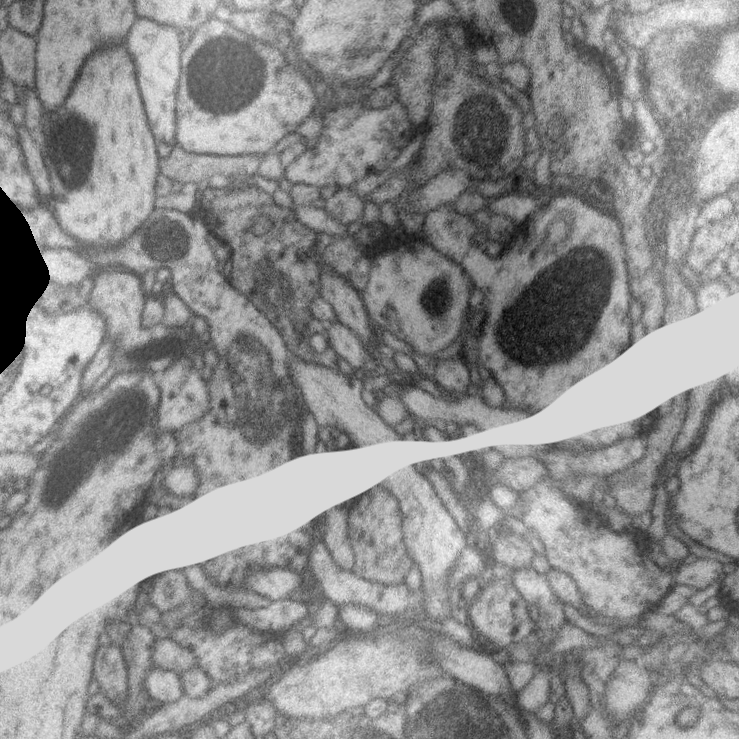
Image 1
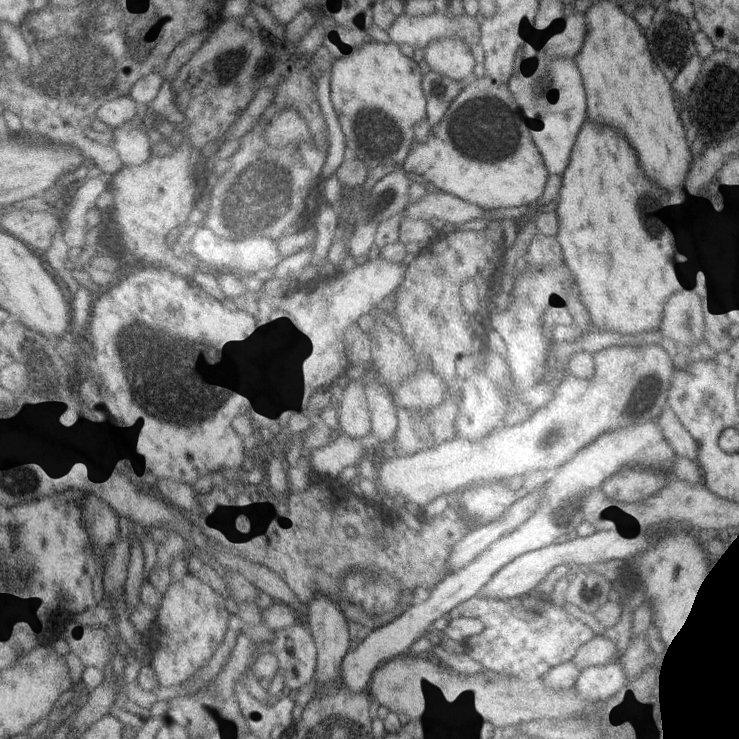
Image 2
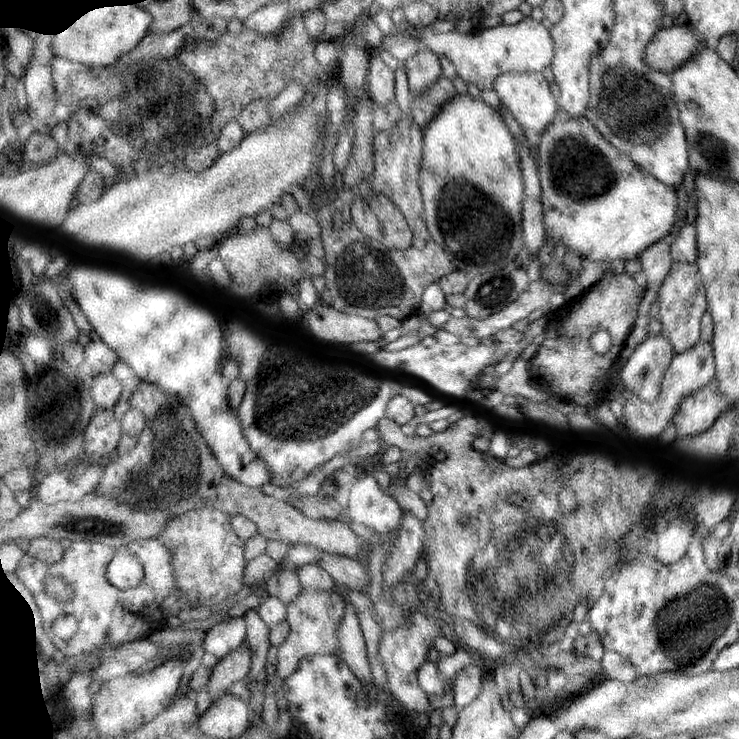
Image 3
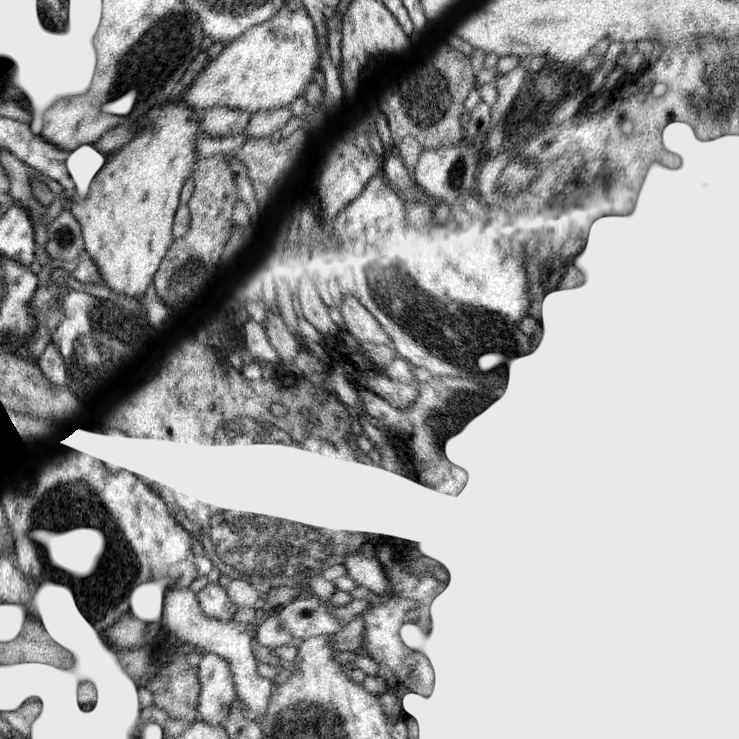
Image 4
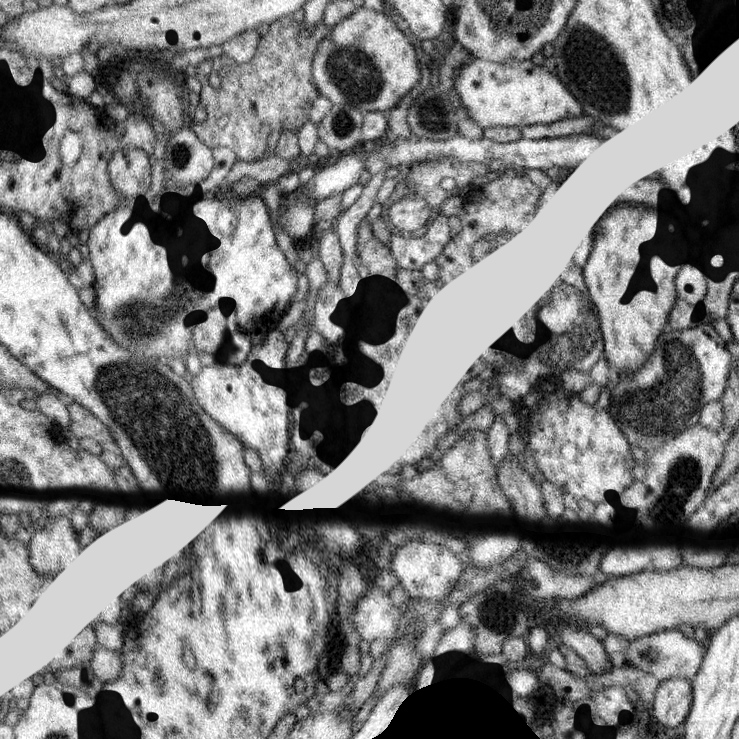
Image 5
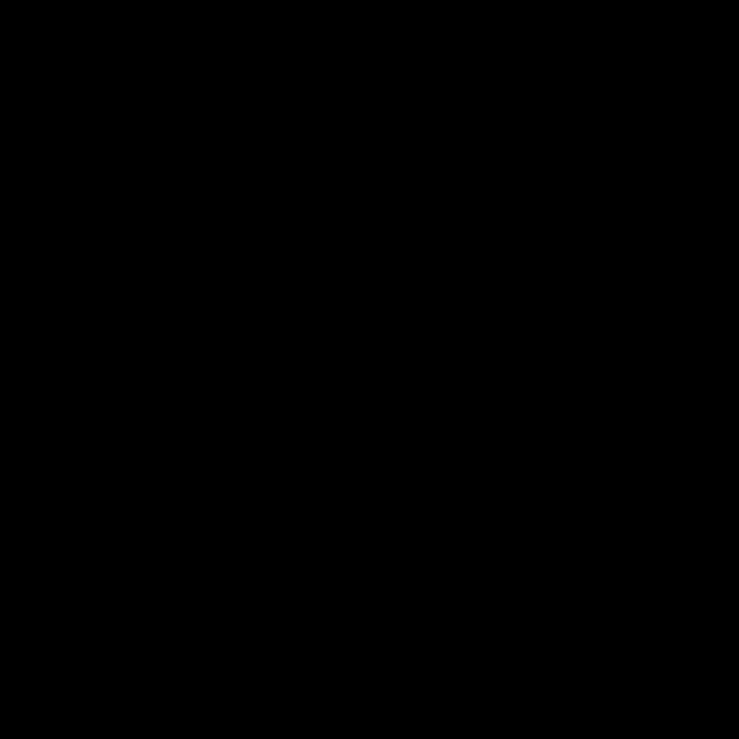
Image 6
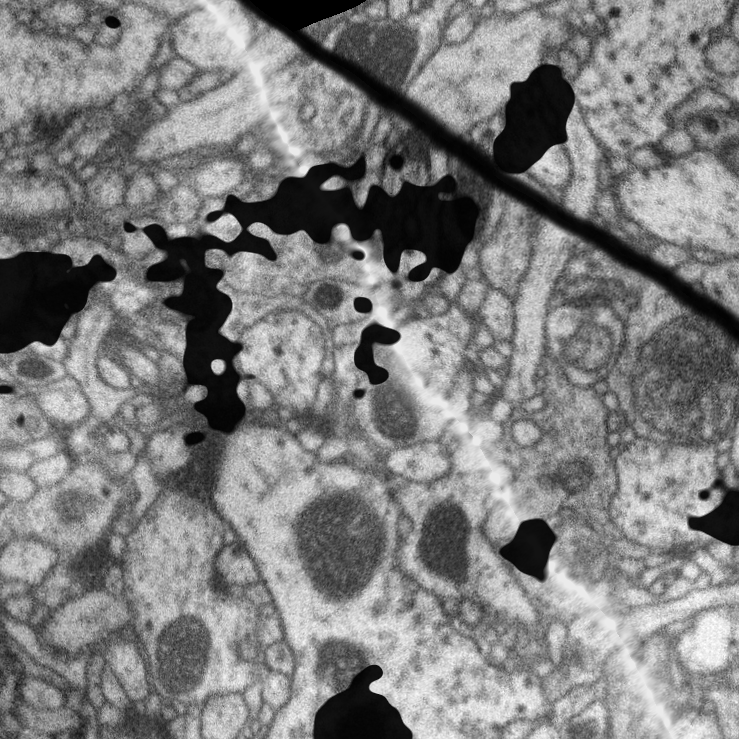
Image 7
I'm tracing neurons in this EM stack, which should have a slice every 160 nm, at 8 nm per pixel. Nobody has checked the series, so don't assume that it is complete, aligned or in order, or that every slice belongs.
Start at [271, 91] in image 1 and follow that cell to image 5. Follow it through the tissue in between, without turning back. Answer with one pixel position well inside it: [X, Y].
[499, 95]

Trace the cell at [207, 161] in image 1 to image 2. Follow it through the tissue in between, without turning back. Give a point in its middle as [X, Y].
[440, 205]

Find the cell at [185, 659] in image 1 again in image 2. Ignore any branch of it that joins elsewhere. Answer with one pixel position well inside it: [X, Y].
[601, 650]

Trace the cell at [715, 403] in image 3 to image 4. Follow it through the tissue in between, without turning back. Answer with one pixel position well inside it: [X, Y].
[190, 266]

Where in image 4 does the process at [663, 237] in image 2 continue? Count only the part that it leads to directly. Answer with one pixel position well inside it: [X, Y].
[127, 207]

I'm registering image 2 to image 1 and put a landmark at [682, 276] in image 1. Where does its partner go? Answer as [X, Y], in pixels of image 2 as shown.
[49, 362]

